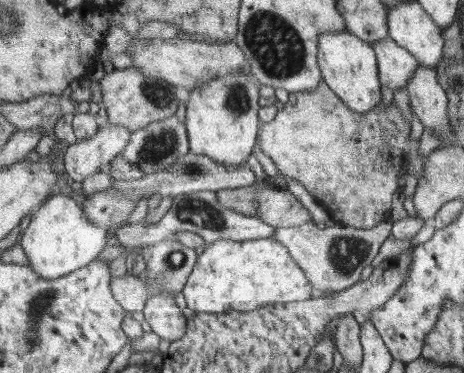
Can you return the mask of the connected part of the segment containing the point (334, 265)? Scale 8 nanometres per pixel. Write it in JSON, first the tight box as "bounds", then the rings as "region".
{"bounds":[274,220,392,298],"region":[[[384,220],[373,228],[356,228],[338,222],[334,226],[323,227],[308,222],[298,227],[278,227],[274,238],[289,248],[298,265],[306,271],[306,277],[314,287],[315,298],[328,297],[328,293],[344,291],[361,281],[362,271],[368,265],[373,265],[374,256],[390,234],[392,225],[389,220]]]}

